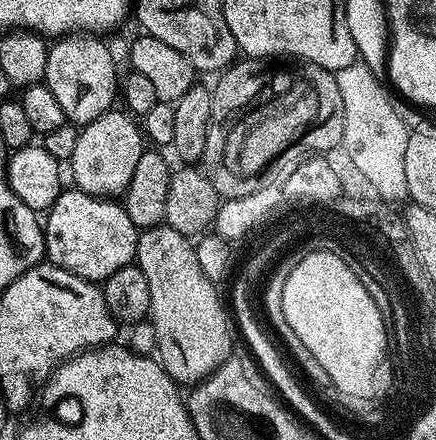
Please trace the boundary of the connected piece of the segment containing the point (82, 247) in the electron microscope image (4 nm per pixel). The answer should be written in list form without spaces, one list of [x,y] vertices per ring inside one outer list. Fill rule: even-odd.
[[[78,189],[70,190],[60,190],[55,203],[46,212],[43,237],[45,255],[58,267],[69,269],[77,277],[99,285],[117,269],[128,266],[135,259],[139,231],[133,221],[129,221],[129,213],[125,213],[122,202],[87,195]]]

